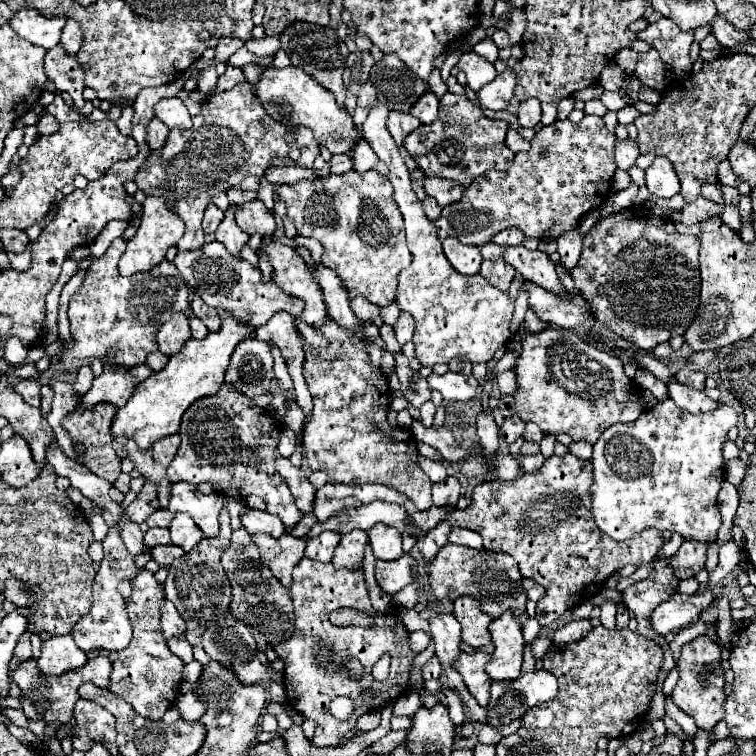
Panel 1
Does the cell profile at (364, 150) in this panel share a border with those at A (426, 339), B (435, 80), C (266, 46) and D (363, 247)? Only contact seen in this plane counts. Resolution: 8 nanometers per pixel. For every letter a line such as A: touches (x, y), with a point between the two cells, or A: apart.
A: touches (376, 154)
B: apart
C: apart
D: touches (370, 169)

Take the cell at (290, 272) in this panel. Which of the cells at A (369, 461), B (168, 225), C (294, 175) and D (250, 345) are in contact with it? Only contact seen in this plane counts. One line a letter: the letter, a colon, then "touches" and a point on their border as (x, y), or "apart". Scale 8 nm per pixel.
A: touches (313, 326)
B: apart
C: apart
D: apart

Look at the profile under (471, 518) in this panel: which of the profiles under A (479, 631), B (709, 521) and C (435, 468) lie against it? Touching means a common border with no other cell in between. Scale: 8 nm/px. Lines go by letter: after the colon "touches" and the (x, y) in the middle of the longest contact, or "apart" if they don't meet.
A: apart
B: touches (594, 519)
C: apart

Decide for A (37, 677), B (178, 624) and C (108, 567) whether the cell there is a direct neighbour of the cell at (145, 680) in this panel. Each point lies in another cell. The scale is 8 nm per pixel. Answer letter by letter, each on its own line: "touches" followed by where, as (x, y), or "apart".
A: touches (110, 675)
B: touches (159, 621)
C: touches (131, 626)

